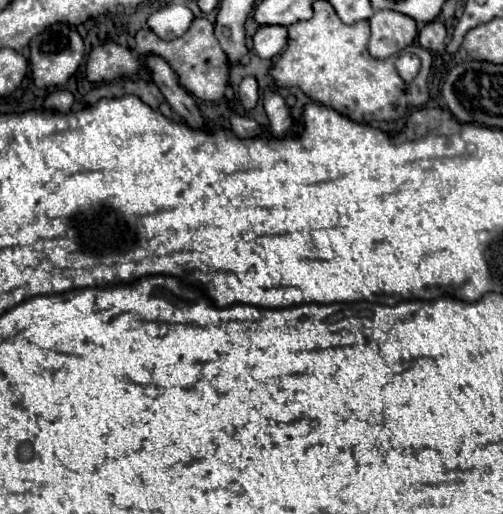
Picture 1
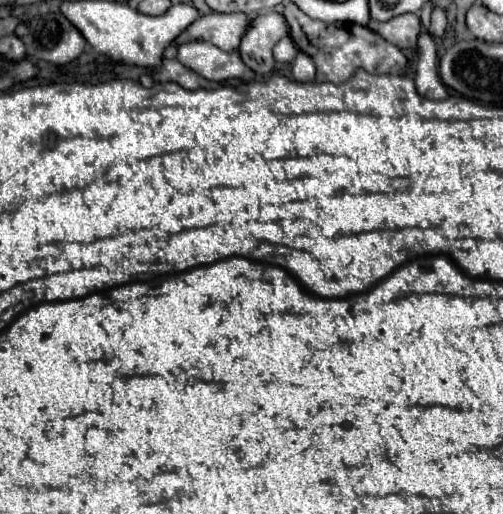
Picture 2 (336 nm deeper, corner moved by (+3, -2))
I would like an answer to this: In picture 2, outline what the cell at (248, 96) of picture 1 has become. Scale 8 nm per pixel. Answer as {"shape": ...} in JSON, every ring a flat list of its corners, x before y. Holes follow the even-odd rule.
{"shape":[[271,11,271,13,259,13,259,17,255,15,249,31,245,33,245,37,239,45,241,59,257,75,271,73,273,63,275,63,271,49,287,33,289,33,289,29,287,29,285,17,281,13]]}

